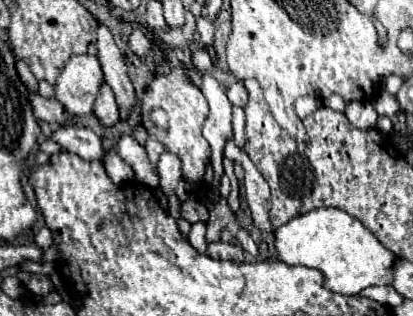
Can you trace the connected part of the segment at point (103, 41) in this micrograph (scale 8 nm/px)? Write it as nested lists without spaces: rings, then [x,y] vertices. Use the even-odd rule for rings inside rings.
[[[100,22],[96,26],[96,48],[98,48],[98,60],[104,70],[104,80],[112,86],[112,90],[116,94],[120,118],[126,120],[130,114],[130,108],[134,104],[134,88],[126,74],[126,64],[122,58],[122,52],[118,50],[118,46],[114,42],[112,32]]]

